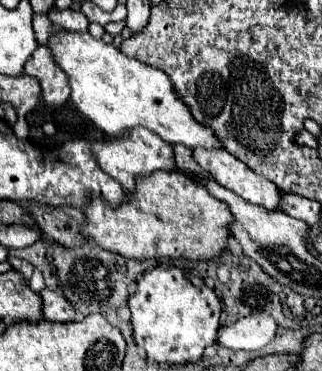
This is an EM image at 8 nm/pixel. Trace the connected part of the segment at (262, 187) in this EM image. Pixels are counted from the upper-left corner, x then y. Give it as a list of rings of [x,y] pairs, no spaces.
[[[193,149],[193,155],[219,185],[237,193],[247,203],[259,205],[269,213],[281,211],[283,193],[269,179],[253,173],[225,149]]]

